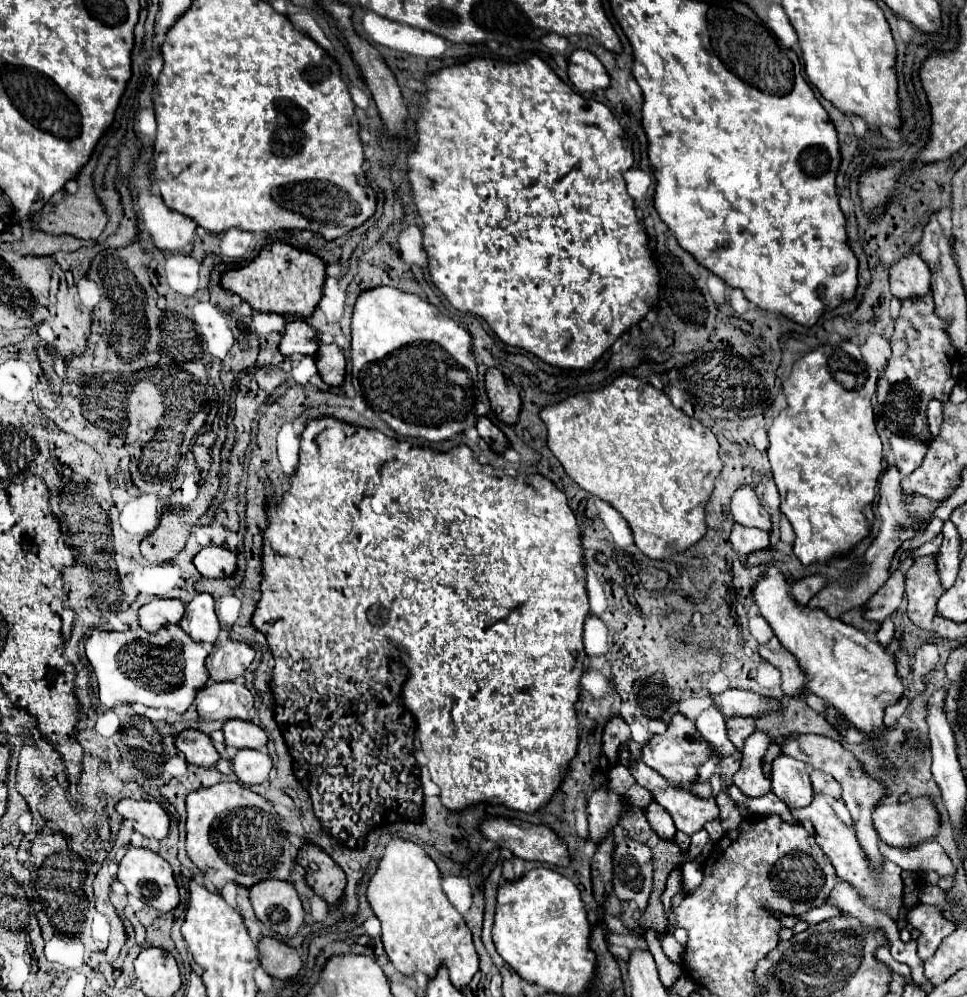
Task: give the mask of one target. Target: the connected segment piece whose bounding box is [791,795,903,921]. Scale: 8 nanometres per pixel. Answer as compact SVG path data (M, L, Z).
M815 795L813 803L809 807L805 807L805 809L791 809L791 813L803 821L805 829L813 835L817 845L831 859L839 879L849 883L857 891L857 895L861 895L865 899L867 905L871 905L877 911L887 913L893 921L897 921L899 911L903 907L903 881L901 881L901 871L903 869L899 865L887 861L887 859L883 861L881 867L873 867L869 857L865 855L865 851L863 851L855 831L839 821L839 817L835 815L833 807L829 805L829 801L825 797Z

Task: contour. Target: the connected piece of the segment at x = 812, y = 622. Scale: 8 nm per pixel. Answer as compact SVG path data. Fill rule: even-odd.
M769 569L759 579L753 595L761 615L773 627L775 637L797 657L801 669L807 673L807 689L829 701L839 713L845 713L849 723L859 731L867 735L879 733L883 729L881 719L885 707L895 705L905 693L895 659L883 649L883 645L841 619L831 619L821 609L795 605L789 597L789 583L779 569Z

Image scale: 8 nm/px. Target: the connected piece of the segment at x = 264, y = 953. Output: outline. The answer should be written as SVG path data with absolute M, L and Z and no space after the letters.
M267 937L267 939L261 939L257 943L259 947L259 959L261 959L261 967L271 975L271 977L277 977L277 979L283 979L283 981L289 981L289 979L295 979L303 967L301 963L301 957L299 953L285 945L283 941L277 941L273 937Z

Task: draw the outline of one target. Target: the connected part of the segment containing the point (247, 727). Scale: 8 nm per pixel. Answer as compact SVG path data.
M227 721L223 725L225 743L235 749L261 749L267 745L267 735L251 721Z

